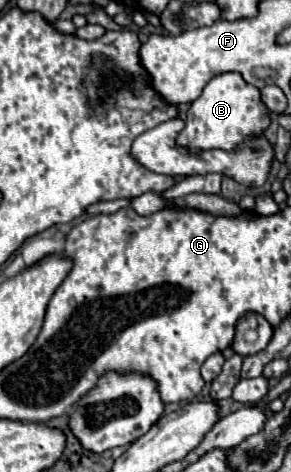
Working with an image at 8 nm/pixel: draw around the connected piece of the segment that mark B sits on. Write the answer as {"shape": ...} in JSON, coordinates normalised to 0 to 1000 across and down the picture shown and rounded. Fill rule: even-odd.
{"shape":[[[825,155],[742,159],[694,193],[694,201],[660,214],[639,248],[639,269],[612,286],[612,307],[646,316],[804,316],[852,286],[893,286],[928,261],[914,222],[893,210],[893,193],[845,176]]]}

